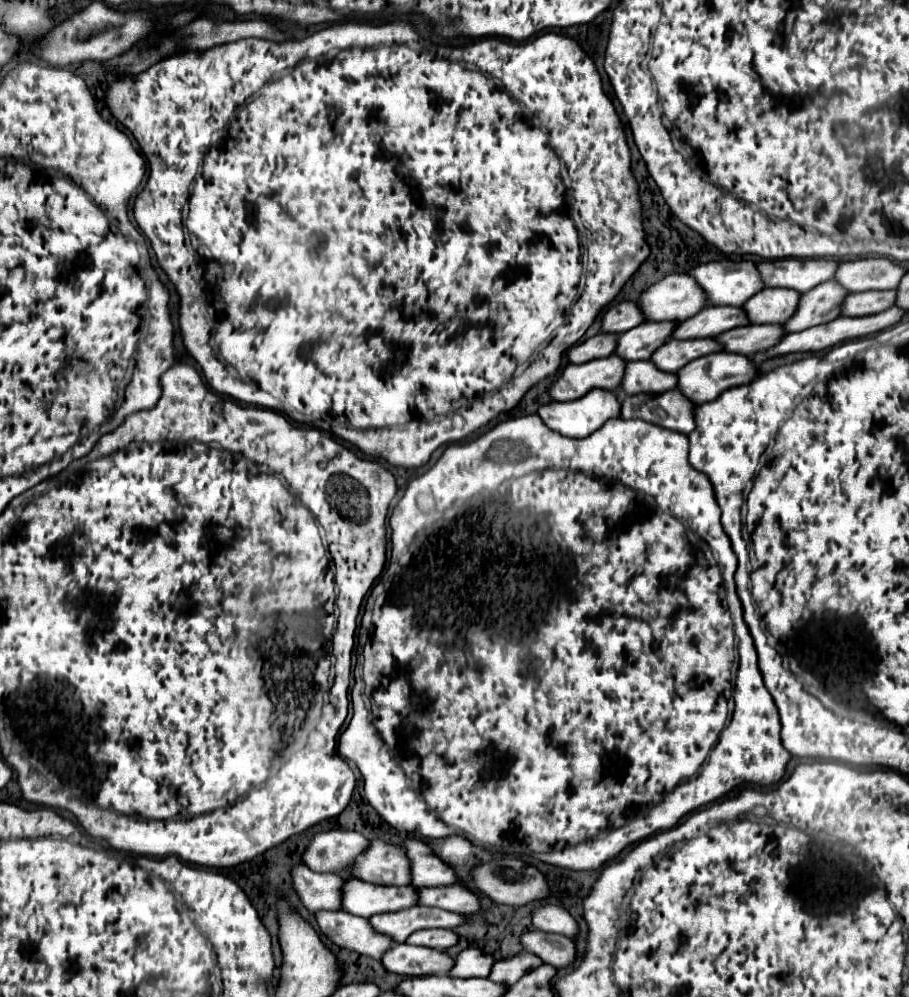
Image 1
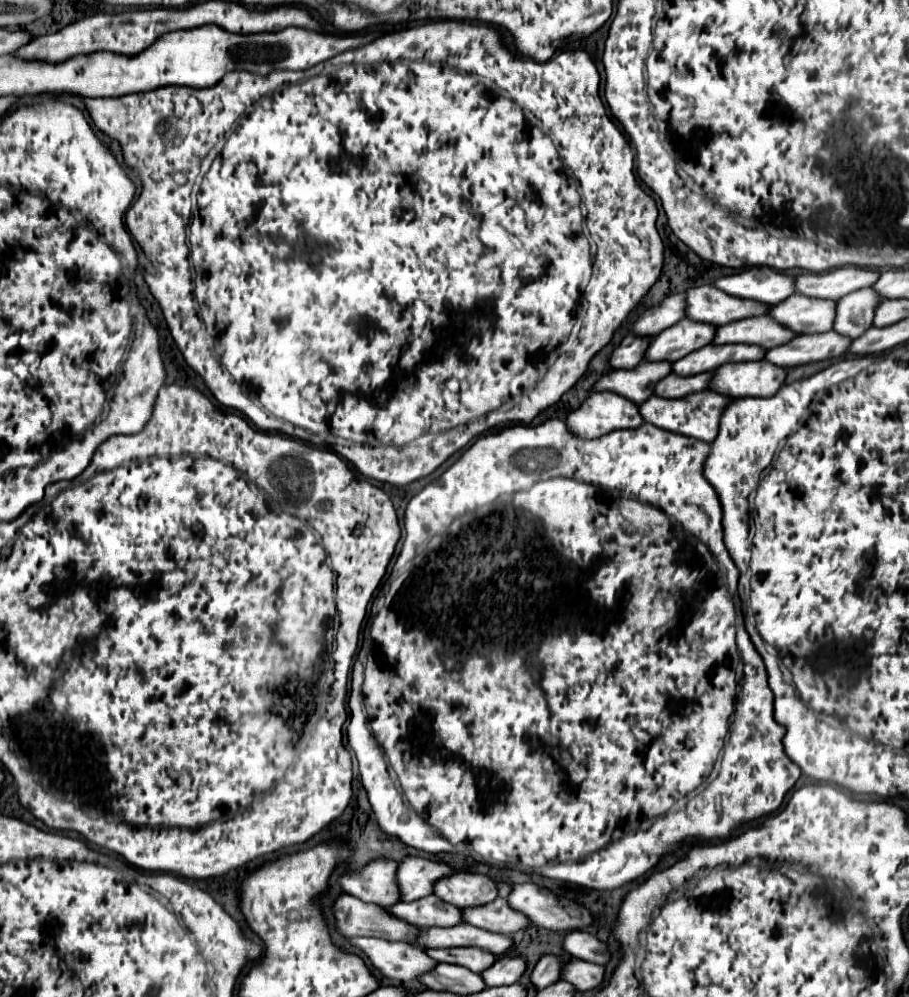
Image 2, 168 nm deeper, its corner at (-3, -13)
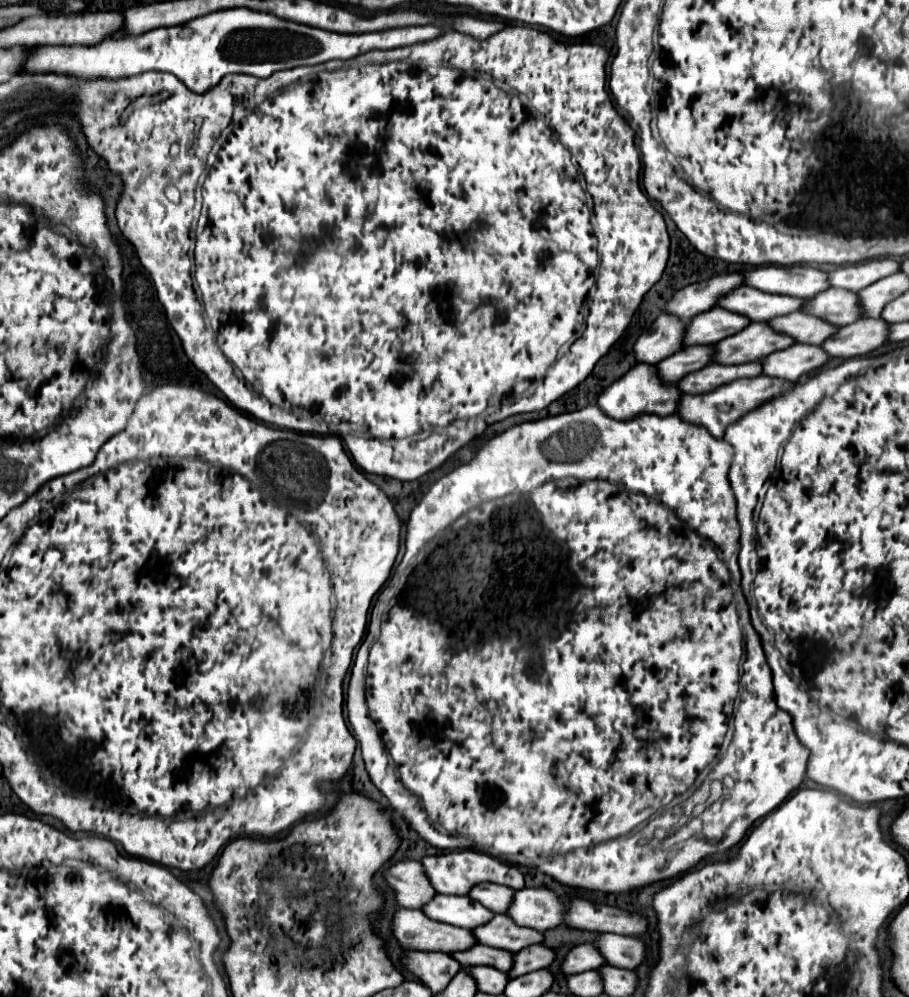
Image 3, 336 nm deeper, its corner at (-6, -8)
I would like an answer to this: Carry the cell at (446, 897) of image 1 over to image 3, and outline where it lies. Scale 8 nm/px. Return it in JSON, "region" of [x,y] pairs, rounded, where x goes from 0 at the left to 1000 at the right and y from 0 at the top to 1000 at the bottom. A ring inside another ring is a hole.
{"region":[[[574,891],[557,917],[572,929],[598,935],[620,925],[620,903],[603,891]]]}

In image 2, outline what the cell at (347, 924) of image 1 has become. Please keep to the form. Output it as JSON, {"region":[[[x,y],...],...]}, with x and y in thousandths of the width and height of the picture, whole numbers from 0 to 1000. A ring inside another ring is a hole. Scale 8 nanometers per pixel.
{"region":[[[386,940],[384,946],[397,952],[410,970],[428,982],[454,984],[481,968],[468,954],[450,946],[432,946],[413,940]]]}

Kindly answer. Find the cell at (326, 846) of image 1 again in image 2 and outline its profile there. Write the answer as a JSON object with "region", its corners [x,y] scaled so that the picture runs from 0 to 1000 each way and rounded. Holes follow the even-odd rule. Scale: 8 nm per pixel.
{"region":[[[408,862],[397,872],[386,872],[373,880],[373,888],[380,896],[426,910],[437,906],[439,892],[435,882],[437,866],[432,862]]]}

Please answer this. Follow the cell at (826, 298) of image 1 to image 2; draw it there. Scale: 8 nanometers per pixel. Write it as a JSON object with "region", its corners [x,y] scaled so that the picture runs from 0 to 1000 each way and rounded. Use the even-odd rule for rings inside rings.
{"region":[[[960,290],[938,292],[921,302],[921,316],[916,324],[916,332],[930,338],[945,338],[958,328],[960,312],[967,304],[967,296]]]}

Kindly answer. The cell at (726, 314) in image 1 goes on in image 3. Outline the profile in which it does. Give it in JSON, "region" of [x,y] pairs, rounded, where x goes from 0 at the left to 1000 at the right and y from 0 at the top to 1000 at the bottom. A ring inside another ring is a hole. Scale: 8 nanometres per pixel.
{"region":[[[871,313],[867,317],[858,317],[847,321],[847,327],[860,335],[876,339],[876,343],[887,345],[904,345],[904,341],[915,339],[924,329],[920,325],[911,325],[900,317],[889,317],[884,313]]]}

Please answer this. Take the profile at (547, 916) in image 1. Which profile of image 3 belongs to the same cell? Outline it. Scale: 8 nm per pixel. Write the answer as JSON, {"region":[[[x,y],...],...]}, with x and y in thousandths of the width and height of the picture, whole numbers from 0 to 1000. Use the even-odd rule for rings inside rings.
{"region":[[[660,937],[653,945],[669,967],[678,971],[702,971],[711,963],[711,949],[704,941],[682,937]]]}

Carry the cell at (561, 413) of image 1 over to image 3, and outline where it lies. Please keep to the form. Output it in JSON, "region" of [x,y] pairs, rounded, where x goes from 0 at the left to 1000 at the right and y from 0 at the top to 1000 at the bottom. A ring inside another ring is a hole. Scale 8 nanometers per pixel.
{"region":[[[700,365],[691,375],[686,375],[682,381],[678,381],[671,389],[667,389],[660,395],[658,407],[678,421],[693,421],[708,413],[724,415],[724,417],[737,417],[746,411],[748,399],[750,395],[748,395],[748,389],[744,389],[744,385],[735,385],[735,389],[730,389],[730,385],[722,381],[722,373],[717,373],[717,365]]]}

